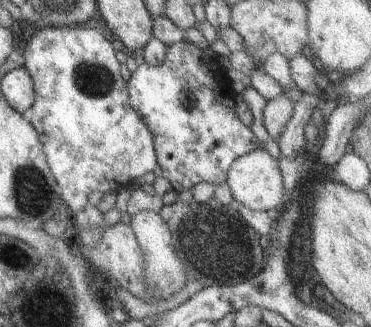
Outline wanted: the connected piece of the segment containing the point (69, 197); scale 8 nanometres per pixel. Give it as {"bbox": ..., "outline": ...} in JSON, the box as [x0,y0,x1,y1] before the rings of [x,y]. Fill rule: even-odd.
{"bbox":[22,25,158,215],"outline":[[[95,25],[47,26],[32,36],[22,53],[25,61],[22,66],[33,76],[35,84],[35,102],[22,116],[36,128],[49,170],[72,215],[89,204],[88,196],[92,192],[127,189],[139,176],[155,170],[158,165],[153,134],[148,132],[139,112],[129,104],[125,80],[120,73],[121,62],[113,44],[101,33]]]}

